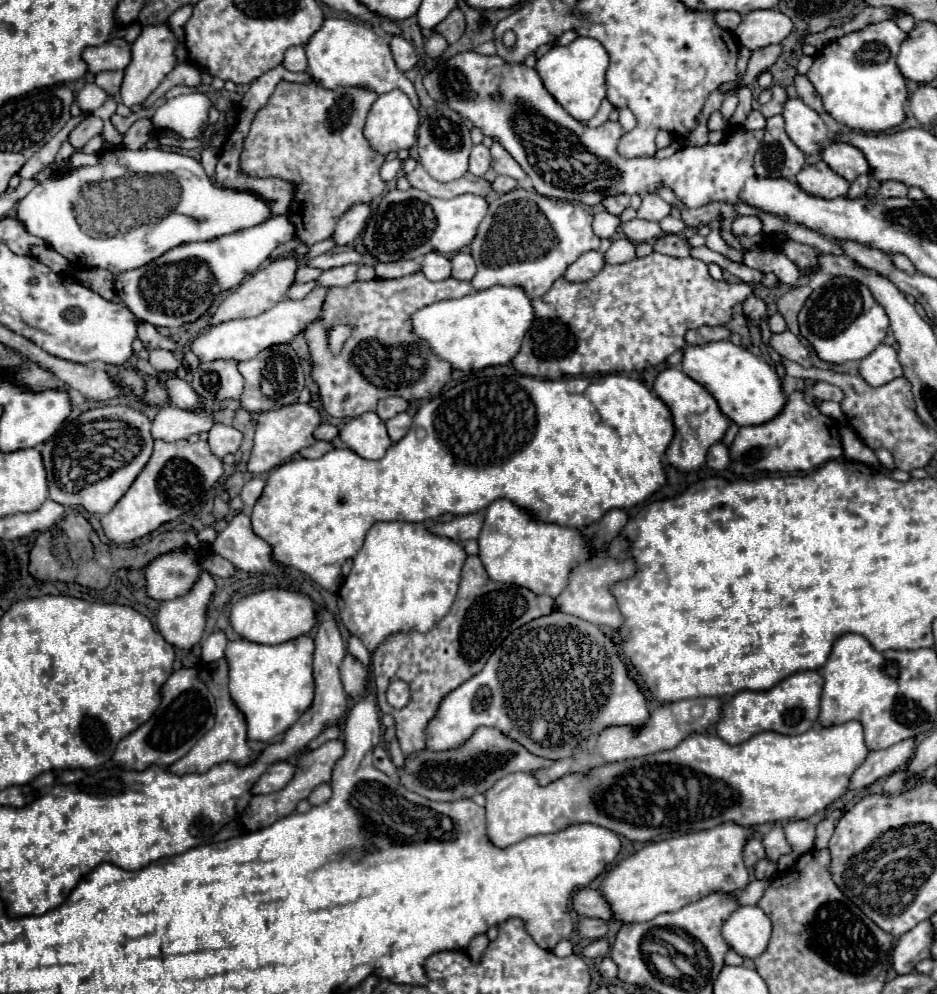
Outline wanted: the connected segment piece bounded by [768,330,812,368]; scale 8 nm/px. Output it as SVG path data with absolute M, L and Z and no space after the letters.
M780 332L780 334L772 334L770 336L770 342L768 342L782 358L786 360L792 360L804 368L812 368L810 364L810 356L808 356L808 350L800 344L800 340L792 334L792 332Z

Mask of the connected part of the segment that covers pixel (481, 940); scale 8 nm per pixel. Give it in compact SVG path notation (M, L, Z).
M478 934L478 936L472 938L472 942L470 942L470 946L468 946L468 954L470 954L474 960L478 960L480 954L486 950L486 946L488 946L488 936L486 936L486 934Z

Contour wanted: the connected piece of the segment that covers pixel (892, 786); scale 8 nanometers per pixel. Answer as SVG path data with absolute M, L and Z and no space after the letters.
M906 769L892 773L884 781L883 792L890 795L902 793L904 788L904 781L907 779L907 777L908 772Z

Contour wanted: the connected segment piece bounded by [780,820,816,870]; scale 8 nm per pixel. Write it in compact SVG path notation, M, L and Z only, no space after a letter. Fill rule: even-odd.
M792 820L784 824L784 834L786 834L788 844L792 846L792 854L780 860L780 870L786 870L788 866L792 866L800 854L808 852L814 846L816 826L810 824L808 820Z

